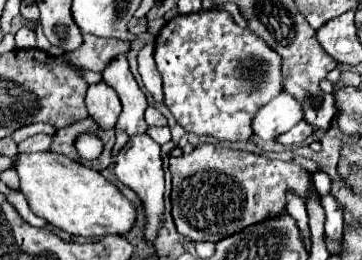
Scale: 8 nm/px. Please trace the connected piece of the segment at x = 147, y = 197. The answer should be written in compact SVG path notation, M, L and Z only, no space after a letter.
M135 134L129 138L129 142L121 148L115 160L115 174L117 180L125 186L133 188L139 198L143 200L145 214L147 214L147 226L145 226L145 238L147 242L155 242L157 230L161 228L161 212L163 212L163 162L159 156L161 148L155 140L151 140L147 134Z

